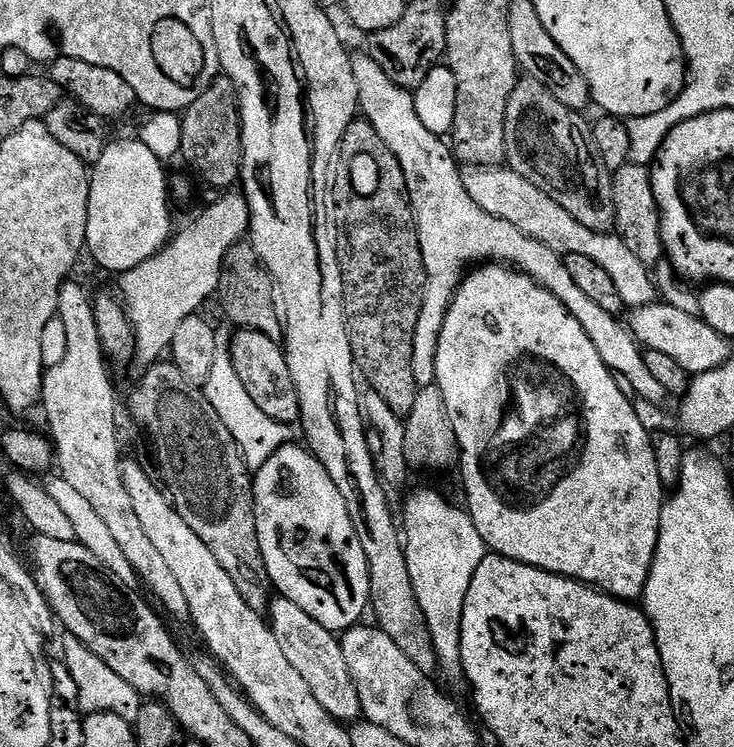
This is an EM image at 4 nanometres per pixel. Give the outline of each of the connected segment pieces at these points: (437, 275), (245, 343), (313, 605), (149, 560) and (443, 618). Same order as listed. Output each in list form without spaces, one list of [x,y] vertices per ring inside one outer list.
[[[366,54],[352,56],[352,69],[354,70],[354,82],[358,82],[360,91],[359,111],[362,113],[363,119],[370,121],[374,130],[378,130],[378,138],[382,138],[382,142],[386,142],[390,154],[394,154],[394,158],[398,158],[398,162],[402,166],[402,174],[406,174],[408,197],[416,215],[416,229],[420,239],[422,262],[426,262],[428,277],[422,294],[422,314],[418,314],[418,330],[414,330],[414,378],[417,385],[428,386],[435,381],[435,354],[438,350],[438,340],[442,334],[442,326],[446,322],[446,314],[452,305],[452,299],[456,297],[456,291],[460,289],[460,281],[464,279],[469,269],[481,262],[499,262],[501,265],[511,266],[525,272],[546,290],[553,292],[558,298],[558,302],[562,302],[562,306],[566,306],[566,310],[570,310],[570,314],[574,314],[574,318],[578,318],[582,330],[586,330],[586,334],[590,334],[590,342],[594,342],[594,350],[598,350],[598,354],[602,354],[602,362],[606,362],[609,370],[612,373],[622,374],[639,399],[649,400],[651,404],[663,405],[669,399],[668,391],[662,386],[662,382],[658,382],[658,378],[654,378],[654,374],[650,374],[644,357],[645,349],[636,340],[635,334],[627,323],[623,319],[619,320],[621,318],[619,315],[602,310],[602,306],[598,306],[598,302],[590,299],[574,283],[574,278],[570,278],[569,272],[566,271],[564,257],[559,252],[550,250],[550,246],[542,246],[542,242],[522,234],[522,230],[518,230],[518,226],[514,226],[502,218],[494,218],[494,214],[486,214],[486,210],[482,210],[482,206],[478,206],[478,202],[474,202],[474,198],[470,198],[464,185],[461,165],[452,155],[449,145],[441,137],[426,130],[422,118],[418,118],[416,97],[409,89],[399,88],[386,74],[386,70],[382,70],[382,66],[378,66],[378,62],[374,62]]]
[[[241,328],[233,333],[230,355],[234,370],[238,370],[238,378],[242,386],[246,386],[246,394],[254,398],[254,406],[258,406],[266,418],[274,418],[274,422],[295,425],[300,418],[300,403],[294,378],[290,374],[285,345],[258,330]]]
[[[293,442],[279,448],[270,459],[268,459],[259,470],[254,474],[252,493],[256,499],[256,525],[258,526],[258,542],[262,550],[262,558],[266,558],[266,570],[272,579],[272,587],[279,595],[285,596],[290,602],[294,602],[301,610],[306,610],[314,622],[322,622],[326,630],[337,634],[343,634],[347,628],[355,628],[357,624],[365,619],[366,613],[370,608],[370,574],[368,573],[368,559],[362,550],[362,542],[358,542],[358,534],[354,530],[354,522],[350,518],[350,510],[346,510],[346,498],[338,494],[338,486],[326,474],[322,462],[308,451],[307,447],[298,446],[299,443]]]
[[[66,282],[60,291],[58,298],[57,317],[66,325],[66,358],[58,362],[58,366],[47,369],[44,374],[44,394],[42,397],[42,409],[48,415],[48,428],[50,439],[56,449],[56,464],[59,475],[66,478],[77,490],[90,501],[94,511],[106,521],[106,526],[114,533],[114,539],[118,546],[122,546],[122,554],[134,566],[136,575],[141,585],[152,591],[151,599],[160,600],[159,607],[169,612],[176,620],[189,619],[186,594],[182,591],[182,585],[174,579],[174,573],[170,571],[170,565],[158,554],[157,548],[150,542],[146,530],[142,530],[142,522],[134,505],[130,503],[130,494],[126,494],[126,482],[122,482],[122,455],[120,456],[120,440],[116,437],[116,388],[112,385],[112,376],[108,373],[109,361],[106,359],[104,343],[98,334],[98,326],[94,318],[94,300],[80,284]]]
[[[428,488],[418,489],[405,504],[404,520],[402,516],[402,539],[404,557],[410,570],[410,582],[414,582],[414,594],[418,598],[418,606],[426,618],[426,626],[432,635],[439,679],[446,685],[446,691],[455,704],[467,705],[470,700],[470,689],[462,666],[462,610],[466,602],[466,590],[470,590],[470,578],[474,578],[474,570],[478,570],[486,554],[486,545],[478,534],[471,516],[463,507],[455,508],[446,497],[439,496]]]

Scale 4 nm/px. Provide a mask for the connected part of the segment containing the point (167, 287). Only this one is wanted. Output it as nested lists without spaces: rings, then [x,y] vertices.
[[[236,190],[225,191],[221,196],[224,197],[217,204],[210,205],[201,216],[194,217],[181,232],[179,229],[159,252],[119,277],[118,292],[128,310],[128,323],[132,325],[135,351],[140,351],[140,360],[144,366],[157,363],[163,357],[160,355],[163,352],[165,355],[171,349],[178,325],[185,318],[197,315],[201,311],[200,307],[211,296],[213,299],[217,295],[224,273],[224,259],[234,245],[241,243],[249,235],[252,215],[248,209],[247,197]]]

